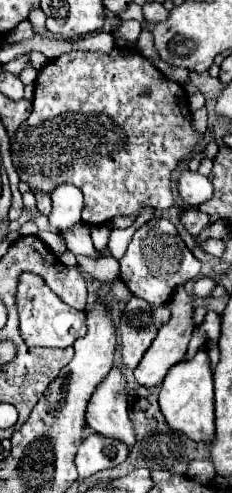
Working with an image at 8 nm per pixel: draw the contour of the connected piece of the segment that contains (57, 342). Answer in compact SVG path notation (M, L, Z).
M25 274L17 292L17 308L21 318L21 336L27 346L49 346L49 348L69 348L77 338L87 334L85 312L75 310L59 300L59 296L49 290L49 286L35 274Z

